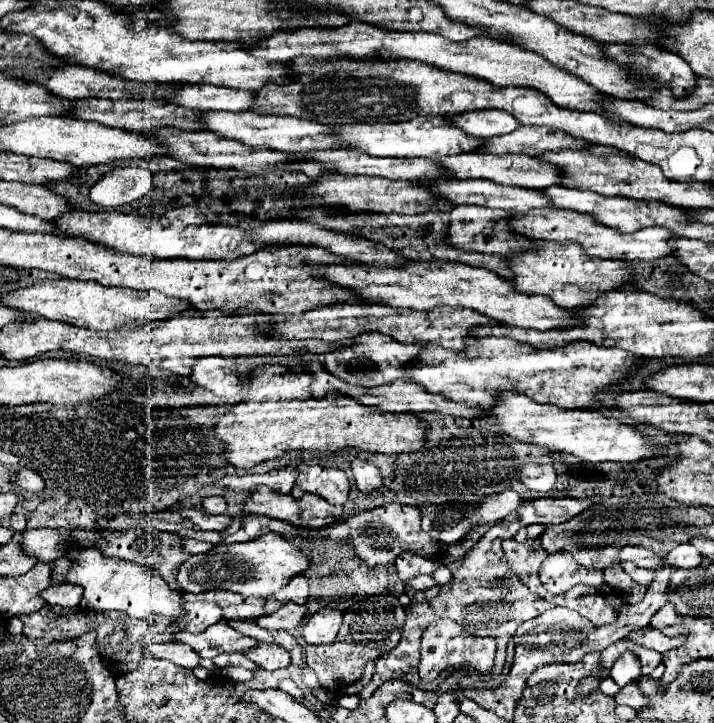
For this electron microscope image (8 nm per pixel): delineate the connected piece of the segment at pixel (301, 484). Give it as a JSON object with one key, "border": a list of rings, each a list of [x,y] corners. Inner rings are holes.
{"border":[[[305,465],[299,467],[299,479],[295,483],[295,491],[317,493],[331,505],[345,505],[349,499],[349,479],[345,471],[321,465]]]}

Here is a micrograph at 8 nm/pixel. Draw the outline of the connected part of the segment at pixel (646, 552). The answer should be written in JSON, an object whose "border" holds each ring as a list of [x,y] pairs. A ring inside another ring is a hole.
{"border":[[[627,545],[623,547],[623,551],[619,553],[621,561],[631,561],[637,567],[647,567],[647,569],[659,569],[661,567],[661,559],[647,547],[637,547],[637,545]]]}

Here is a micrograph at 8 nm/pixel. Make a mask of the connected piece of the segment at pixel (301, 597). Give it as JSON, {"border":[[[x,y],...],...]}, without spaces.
{"border":[[[297,575],[295,579],[287,581],[287,587],[283,587],[275,597],[269,597],[267,603],[265,603],[265,611],[271,613],[271,611],[277,611],[281,605],[289,603],[289,601],[295,601],[299,605],[305,605],[309,601],[311,593],[309,593],[309,585],[307,585],[307,579],[303,575]]]}

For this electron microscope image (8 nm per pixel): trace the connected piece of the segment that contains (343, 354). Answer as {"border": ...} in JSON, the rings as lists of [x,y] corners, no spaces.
{"border":[[[371,331],[371,333],[359,333],[357,337],[353,337],[351,345],[331,349],[323,357],[325,357],[325,369],[331,375],[347,381],[349,385],[375,387],[393,383],[395,379],[403,379],[403,373],[399,369],[403,367],[403,363],[409,363],[417,353],[419,353],[419,343],[399,343],[389,335]]]}

